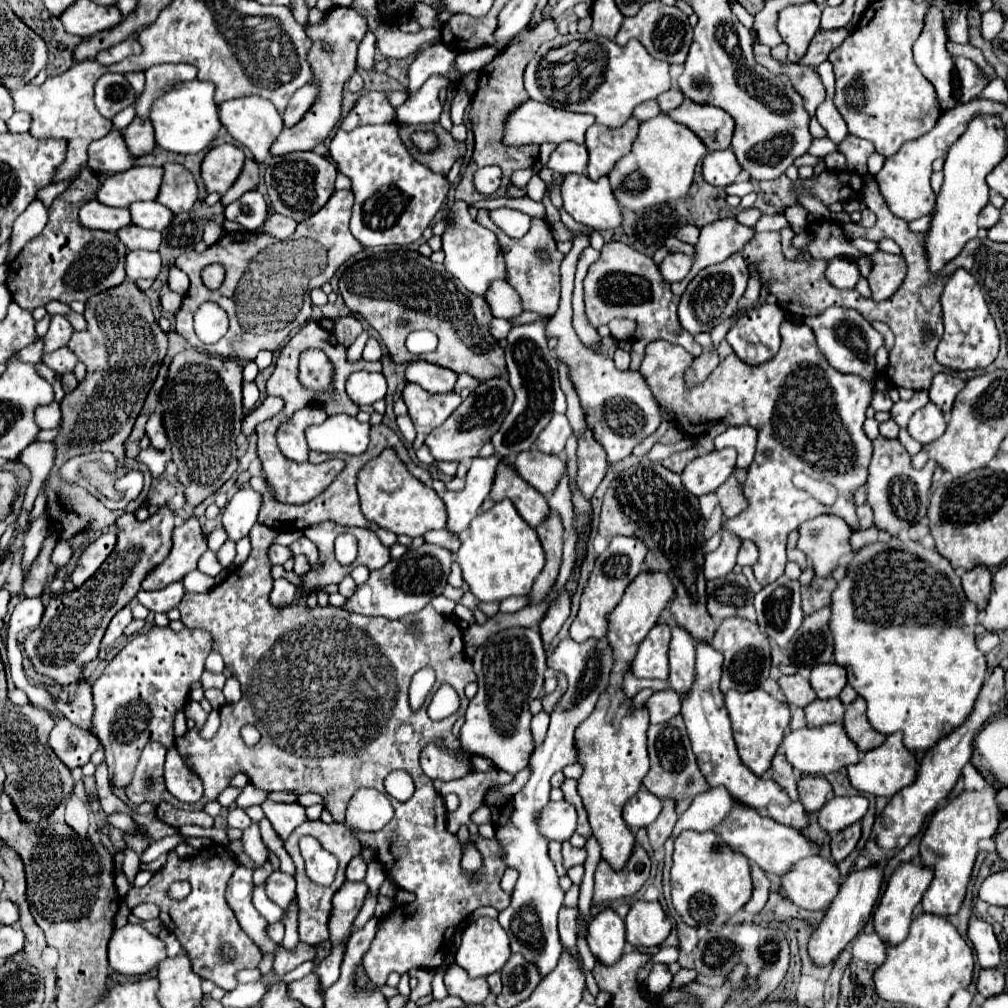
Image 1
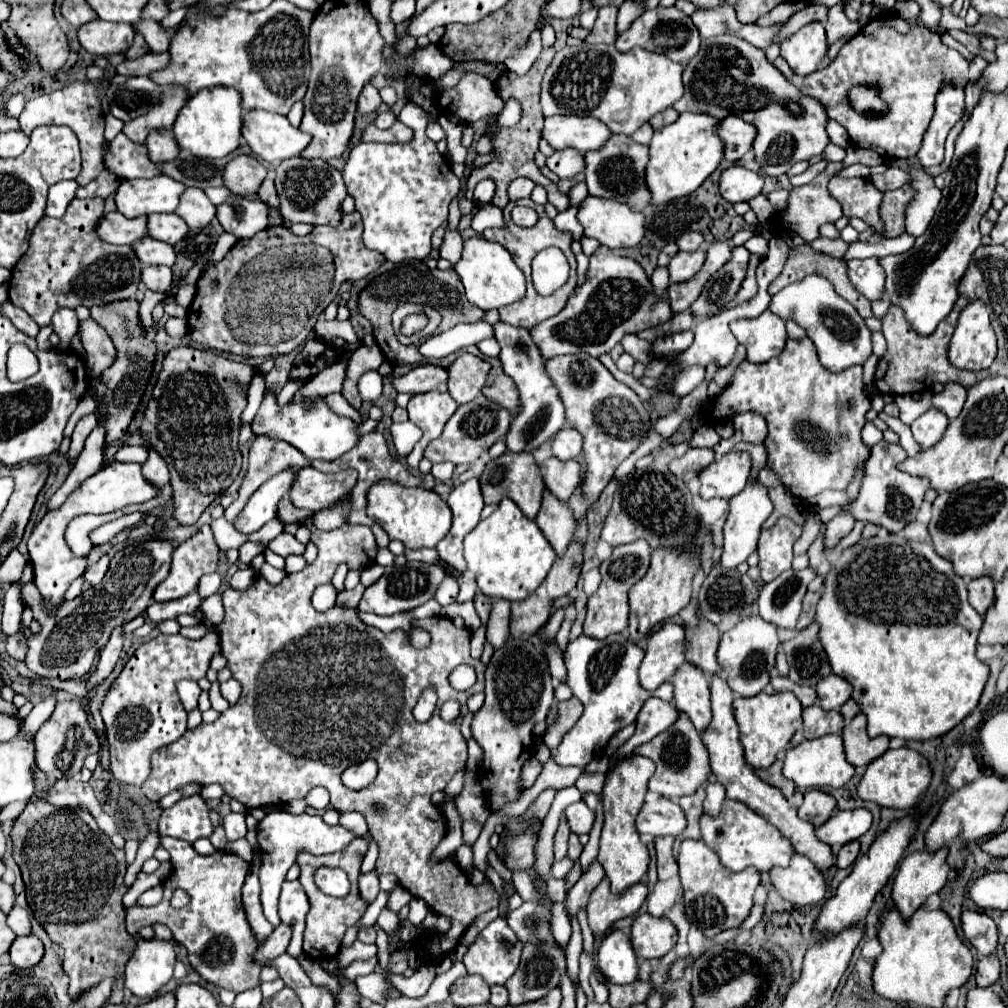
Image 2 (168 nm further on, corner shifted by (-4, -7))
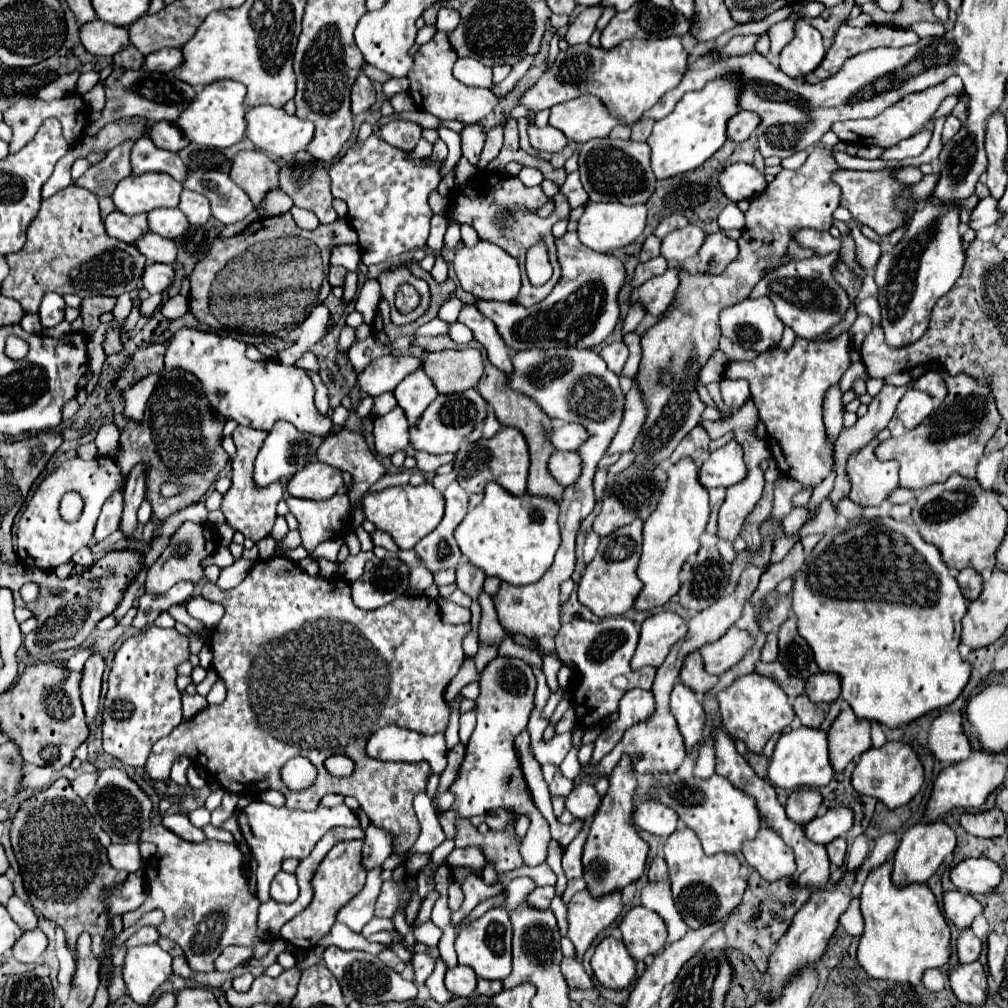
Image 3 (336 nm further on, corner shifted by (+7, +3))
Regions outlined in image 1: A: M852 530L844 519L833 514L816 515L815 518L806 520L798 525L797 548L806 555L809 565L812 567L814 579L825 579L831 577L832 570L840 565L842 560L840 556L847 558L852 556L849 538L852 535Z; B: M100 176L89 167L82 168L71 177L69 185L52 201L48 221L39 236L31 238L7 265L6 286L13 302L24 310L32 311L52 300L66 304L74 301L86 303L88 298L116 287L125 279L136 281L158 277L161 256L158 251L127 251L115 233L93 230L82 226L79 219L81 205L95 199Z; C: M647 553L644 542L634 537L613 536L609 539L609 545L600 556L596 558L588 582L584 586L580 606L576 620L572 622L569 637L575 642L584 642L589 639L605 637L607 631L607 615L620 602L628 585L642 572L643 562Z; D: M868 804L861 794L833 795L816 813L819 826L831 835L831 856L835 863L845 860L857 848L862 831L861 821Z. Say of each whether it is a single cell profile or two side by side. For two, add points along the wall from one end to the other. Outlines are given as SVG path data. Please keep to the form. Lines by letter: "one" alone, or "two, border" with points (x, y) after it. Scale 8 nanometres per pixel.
A: one
B: two, border (127, 251), (124, 257), (124, 272), (127, 278)
C: one
D: two, border (860, 821), (851, 823), (831, 835)

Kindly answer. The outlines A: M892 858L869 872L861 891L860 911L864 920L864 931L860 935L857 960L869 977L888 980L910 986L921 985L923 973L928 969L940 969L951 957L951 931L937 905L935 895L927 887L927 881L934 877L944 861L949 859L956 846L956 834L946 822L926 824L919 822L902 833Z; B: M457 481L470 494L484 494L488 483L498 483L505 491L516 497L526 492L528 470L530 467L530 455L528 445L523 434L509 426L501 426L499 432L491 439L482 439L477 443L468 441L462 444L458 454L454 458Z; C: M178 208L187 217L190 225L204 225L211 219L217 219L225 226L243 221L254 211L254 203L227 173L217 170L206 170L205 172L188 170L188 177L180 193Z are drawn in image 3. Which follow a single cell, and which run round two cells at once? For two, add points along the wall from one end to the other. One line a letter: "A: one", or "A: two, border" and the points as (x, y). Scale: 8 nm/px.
A: two, border (891, 859), (890, 879), (895, 885), (902, 887), (913, 882), (923, 882), (926, 884)
B: one
C: two, border (183, 188), (189, 188), (204, 196), (208, 201), (212, 218)

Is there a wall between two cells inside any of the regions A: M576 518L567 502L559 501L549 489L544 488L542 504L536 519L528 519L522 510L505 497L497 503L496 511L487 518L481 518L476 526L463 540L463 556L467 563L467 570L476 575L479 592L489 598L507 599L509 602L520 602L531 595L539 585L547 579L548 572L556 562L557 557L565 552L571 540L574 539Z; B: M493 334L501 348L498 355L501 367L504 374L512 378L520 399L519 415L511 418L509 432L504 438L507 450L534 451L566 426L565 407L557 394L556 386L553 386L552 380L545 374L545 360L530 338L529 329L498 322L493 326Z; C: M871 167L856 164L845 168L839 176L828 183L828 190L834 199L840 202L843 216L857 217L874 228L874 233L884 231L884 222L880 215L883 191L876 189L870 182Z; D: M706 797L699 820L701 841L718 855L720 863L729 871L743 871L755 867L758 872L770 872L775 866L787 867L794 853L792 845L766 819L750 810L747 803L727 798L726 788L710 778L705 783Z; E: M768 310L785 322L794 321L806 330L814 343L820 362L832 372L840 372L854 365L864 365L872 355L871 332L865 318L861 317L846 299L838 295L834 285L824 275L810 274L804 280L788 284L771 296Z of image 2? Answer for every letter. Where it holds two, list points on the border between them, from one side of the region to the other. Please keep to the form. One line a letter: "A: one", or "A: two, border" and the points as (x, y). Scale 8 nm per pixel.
A: two, border (535, 520), (538, 528), (558, 556)
B: one
C: two, border (839, 176), (854, 177), (868, 178)
D: two, border (727, 798), (721, 803), (720, 810), (716, 815), (706, 811), (703, 812)
E: one

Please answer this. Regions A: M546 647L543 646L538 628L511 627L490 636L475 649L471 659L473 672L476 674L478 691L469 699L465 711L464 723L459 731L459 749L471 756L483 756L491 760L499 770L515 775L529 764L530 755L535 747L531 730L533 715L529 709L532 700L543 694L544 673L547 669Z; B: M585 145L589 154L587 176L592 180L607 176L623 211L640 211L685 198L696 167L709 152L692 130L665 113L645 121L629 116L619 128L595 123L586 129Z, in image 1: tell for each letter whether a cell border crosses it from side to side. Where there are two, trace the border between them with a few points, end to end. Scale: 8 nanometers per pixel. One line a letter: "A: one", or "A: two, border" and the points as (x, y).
A: one
B: two, border (641, 121), (632, 140), (631, 147), (615, 163), (607, 175)

